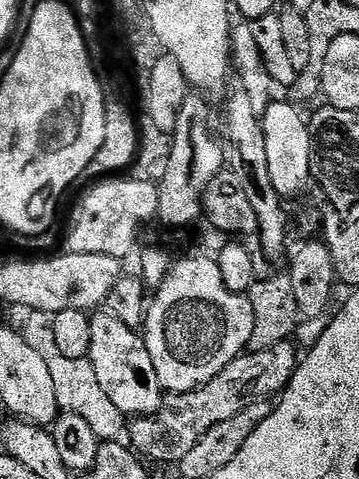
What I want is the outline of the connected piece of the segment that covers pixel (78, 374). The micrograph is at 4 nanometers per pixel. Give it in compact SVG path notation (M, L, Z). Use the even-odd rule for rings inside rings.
M40 310L30 311L25 317L25 324L21 326L21 333L26 343L29 344L29 348L34 348L45 359L45 364L48 365L49 372L52 373L53 388L56 389L57 402L62 411L67 410L77 413L89 422L89 428L91 428L94 434L100 439L100 441L116 441L120 439L127 428L127 418L123 415L119 408L115 405L113 400L110 400L98 383L97 372L94 371L91 360L86 358L71 358L63 357L62 353L57 347L57 342L52 330L52 324L54 317Z

